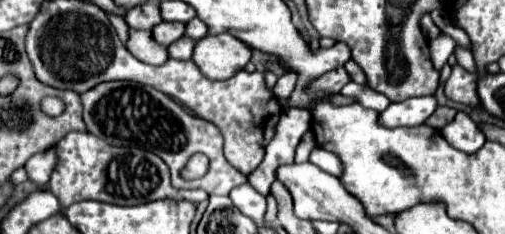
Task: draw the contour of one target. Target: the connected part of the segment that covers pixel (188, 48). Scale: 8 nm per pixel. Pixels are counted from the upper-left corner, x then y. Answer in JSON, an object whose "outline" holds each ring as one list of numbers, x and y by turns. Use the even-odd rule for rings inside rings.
{"outline":[[181,37,181,39,177,39,175,43,171,43,171,45,167,47,167,51,169,51,169,57,187,61,187,59,191,59,193,47,195,47,195,41,193,41,193,39,189,39,189,37]]}

